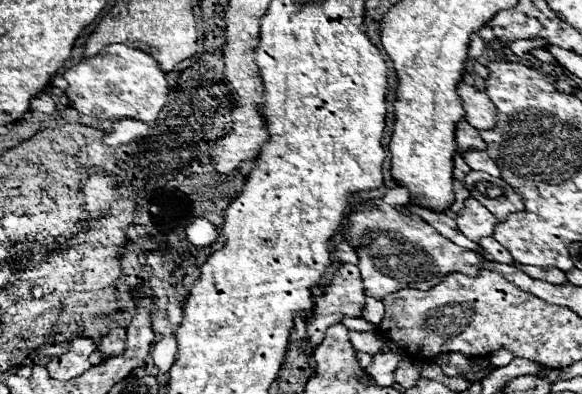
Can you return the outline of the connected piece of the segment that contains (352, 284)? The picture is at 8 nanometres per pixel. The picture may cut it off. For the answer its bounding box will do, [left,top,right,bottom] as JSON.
[307,263,367,348]

